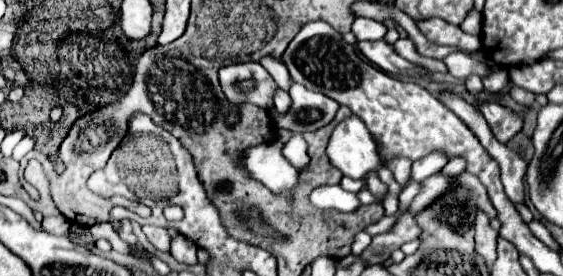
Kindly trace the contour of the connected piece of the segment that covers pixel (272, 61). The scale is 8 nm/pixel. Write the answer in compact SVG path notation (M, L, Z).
M263 56L259 60L259 64L273 76L273 80L277 82L277 86L283 86L283 90L289 90L289 84L291 84L291 76L287 72L287 68L283 66L283 62L275 56Z

